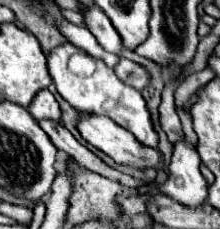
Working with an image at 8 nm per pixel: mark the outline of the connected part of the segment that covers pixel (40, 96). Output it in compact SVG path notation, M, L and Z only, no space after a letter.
M43 88L41 92L37 92L37 96L33 98L31 106L29 106L29 112L33 118L41 120L41 118L51 118L51 120L61 120L61 110L59 110L59 104L55 100L55 96Z

